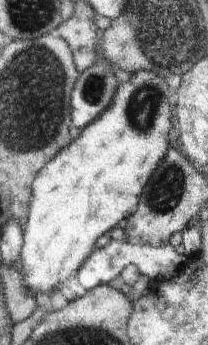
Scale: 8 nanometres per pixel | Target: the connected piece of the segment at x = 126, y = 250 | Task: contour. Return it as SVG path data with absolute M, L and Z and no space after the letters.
M111 240L105 247L94 250L78 270L77 282L86 290L98 285L108 285L108 282L121 274L129 264L138 268L141 274L148 276L151 281L163 281L174 278L187 261L186 254L181 255L170 244L153 247L152 245L135 245L128 241Z

